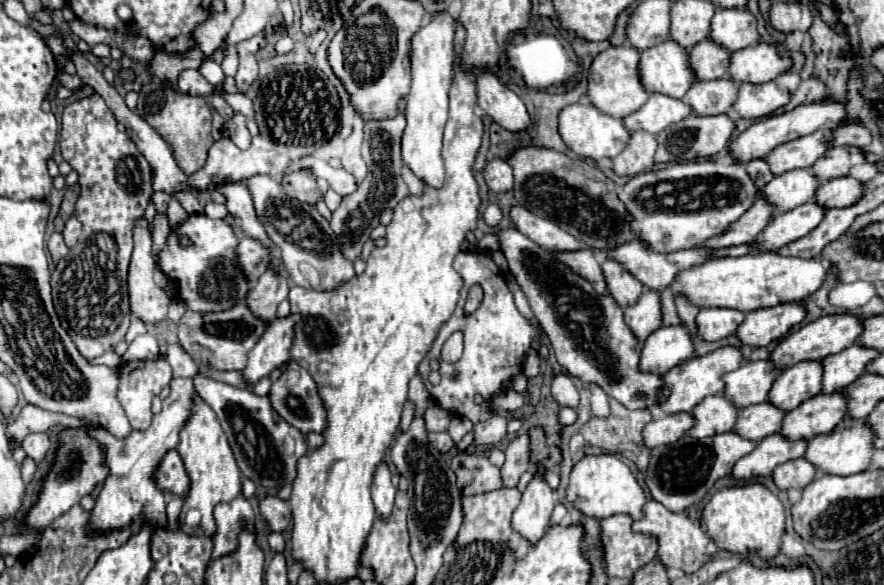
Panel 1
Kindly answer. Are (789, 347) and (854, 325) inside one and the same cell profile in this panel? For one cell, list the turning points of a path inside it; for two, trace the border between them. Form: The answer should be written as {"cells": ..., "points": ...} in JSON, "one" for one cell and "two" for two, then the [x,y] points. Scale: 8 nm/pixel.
{"cells":"one","points":[[842,338]]}

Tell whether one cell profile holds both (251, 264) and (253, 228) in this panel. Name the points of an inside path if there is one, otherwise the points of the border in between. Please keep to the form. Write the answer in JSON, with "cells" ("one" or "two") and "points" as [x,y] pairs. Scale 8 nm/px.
{"cells":"two","points":[[242,234],[251,236],[252,238],[259,240],[260,242],[262,242],[262,244],[265,244],[266,246],[274,247]]}

